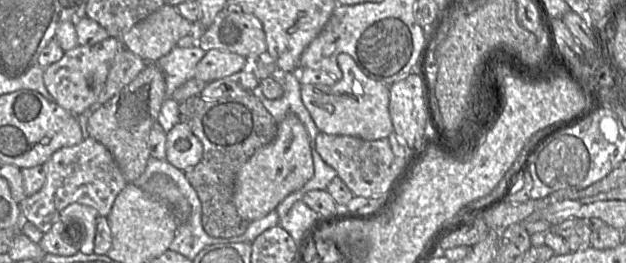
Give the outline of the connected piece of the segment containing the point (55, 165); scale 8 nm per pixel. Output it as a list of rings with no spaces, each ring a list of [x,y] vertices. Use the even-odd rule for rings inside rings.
[[[88,136],[78,145],[59,149],[43,165],[46,170],[44,185],[38,192],[27,196],[20,203],[22,220],[30,221],[43,233],[51,229],[60,219],[61,211],[72,203],[93,207],[101,217],[108,217],[116,197],[128,184],[110,151],[94,138]]]

